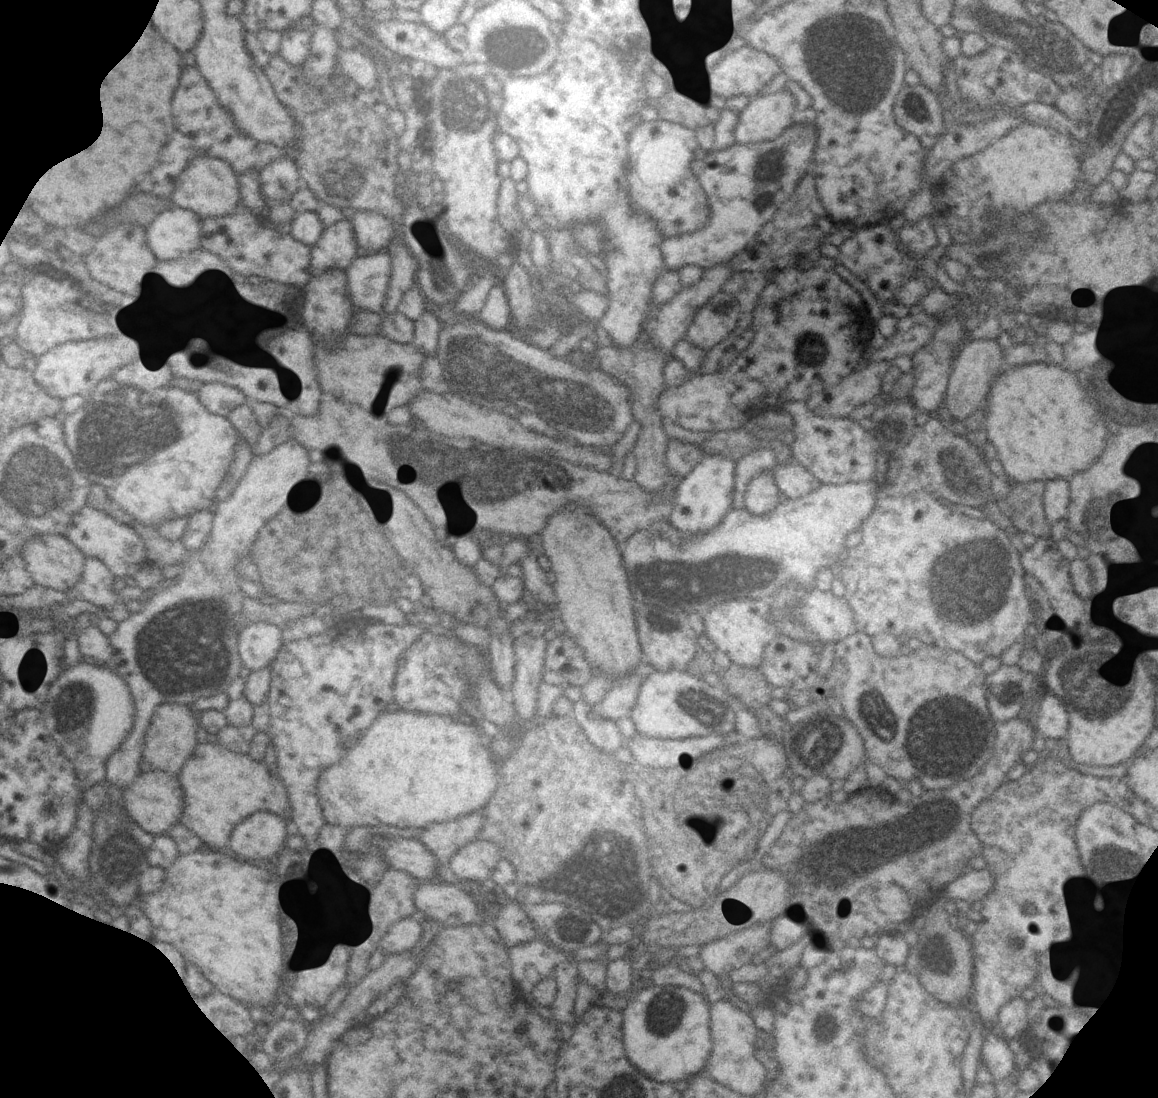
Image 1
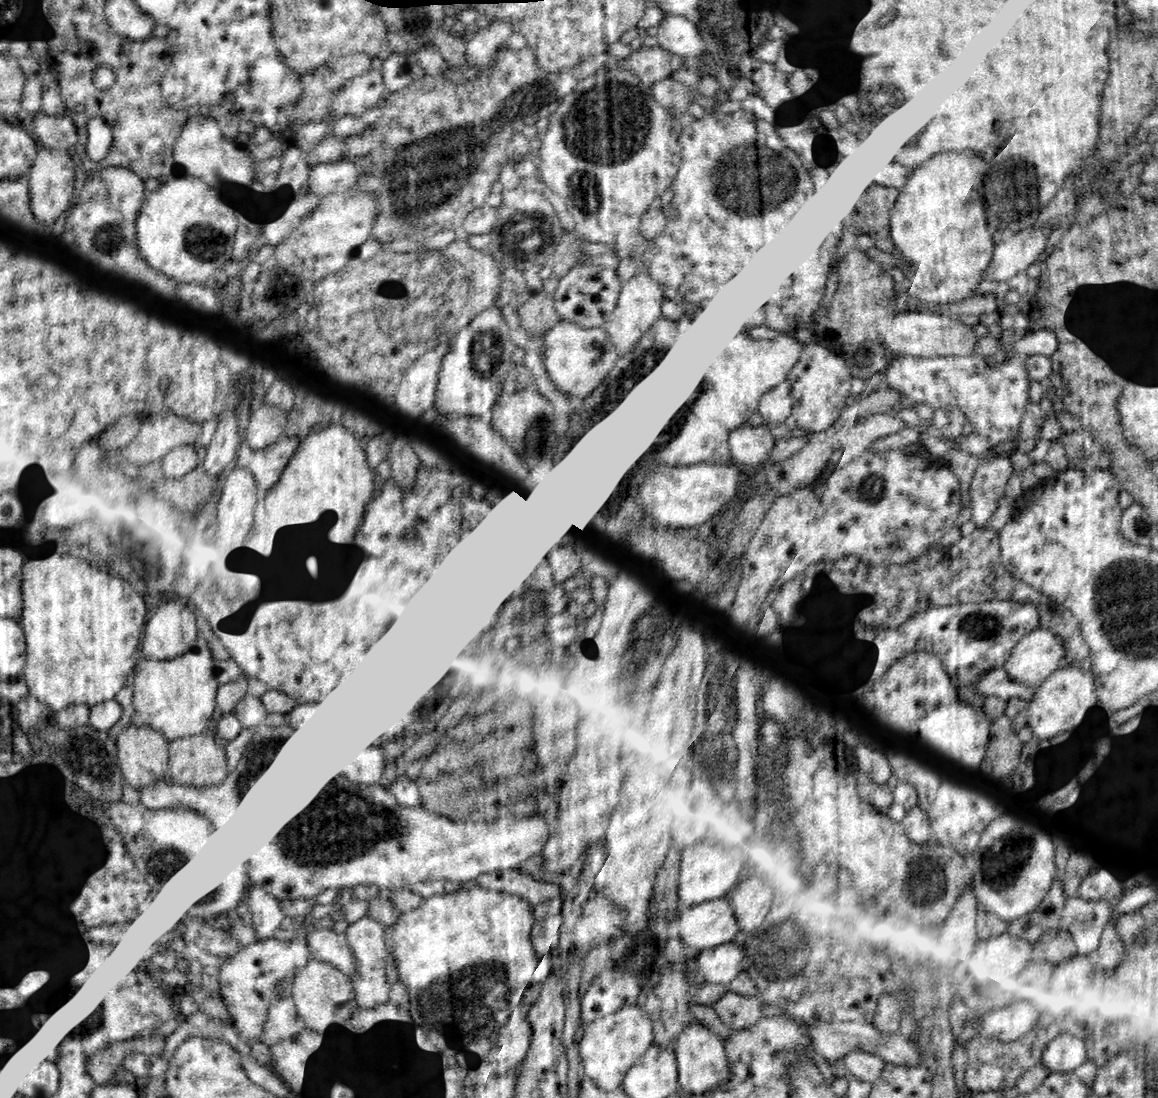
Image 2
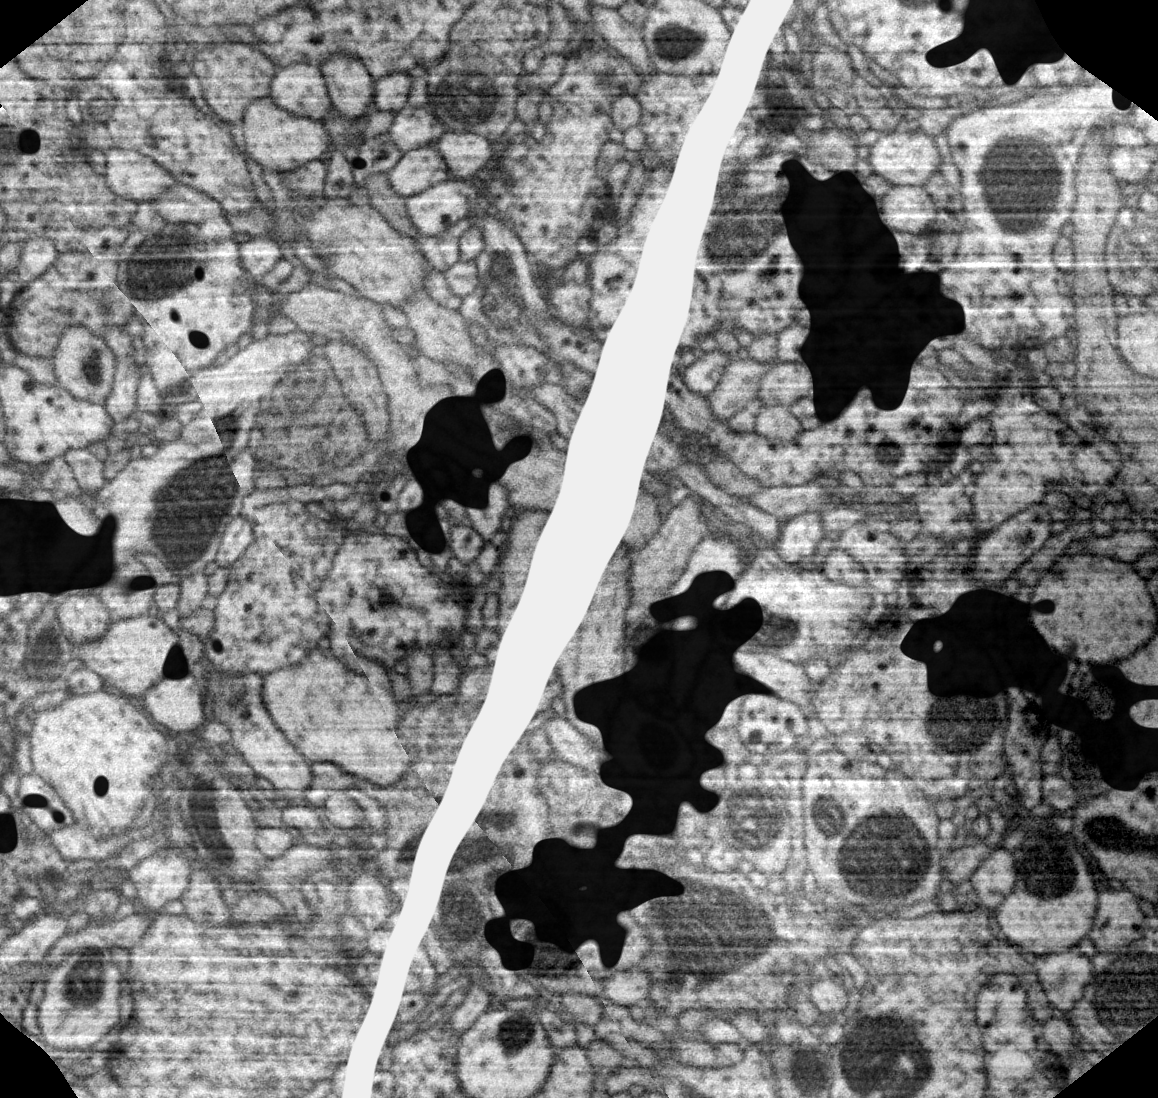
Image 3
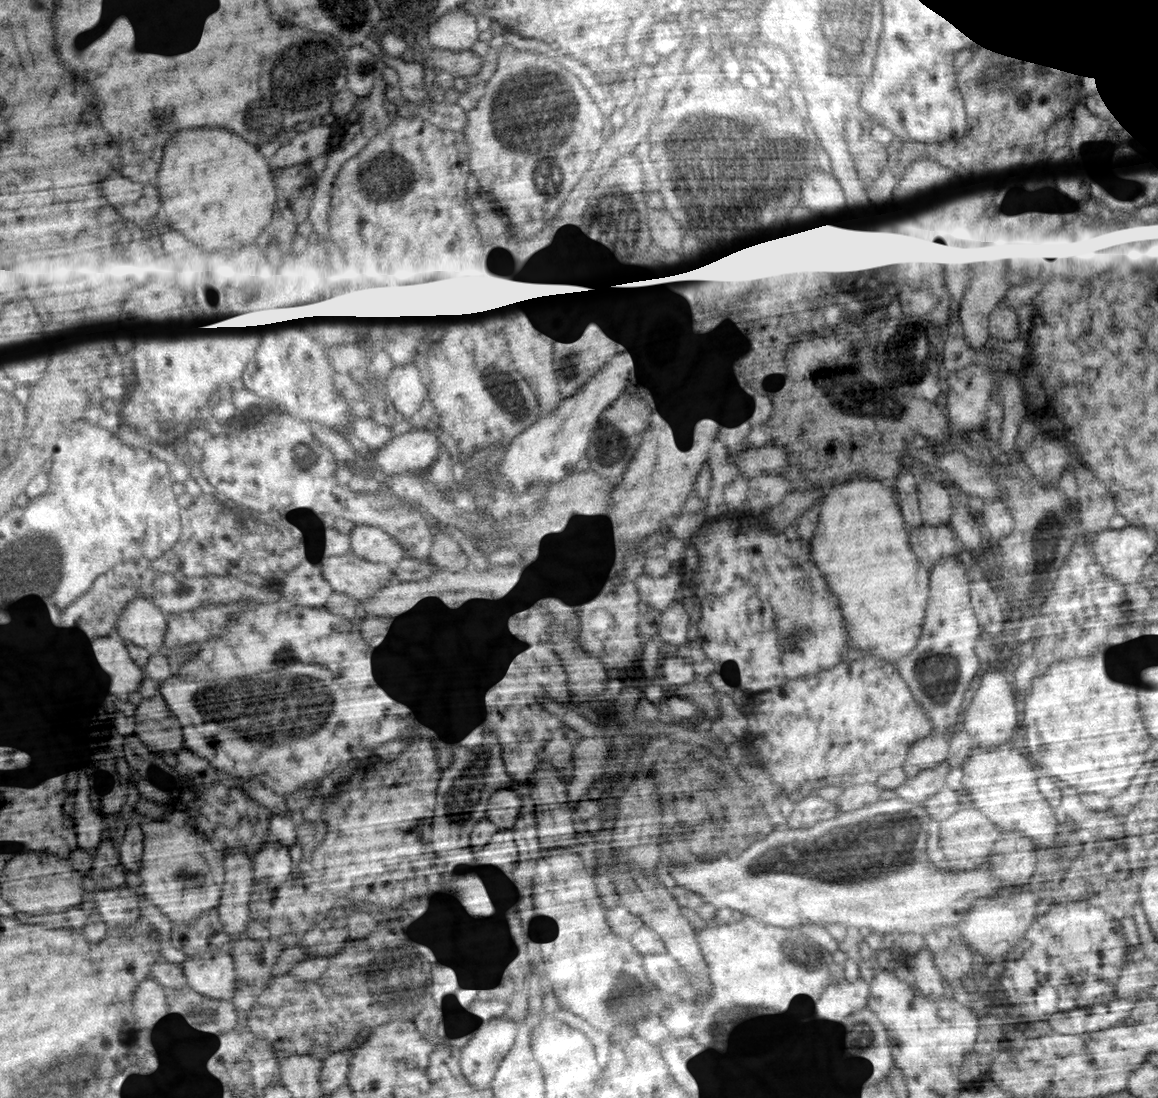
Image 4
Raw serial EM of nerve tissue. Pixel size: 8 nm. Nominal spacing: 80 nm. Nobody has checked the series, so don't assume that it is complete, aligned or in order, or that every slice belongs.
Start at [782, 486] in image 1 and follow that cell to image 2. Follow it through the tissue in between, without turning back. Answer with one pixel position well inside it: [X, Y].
[774, 405]

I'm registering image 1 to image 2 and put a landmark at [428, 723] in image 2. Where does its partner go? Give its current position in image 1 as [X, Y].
[328, 611]

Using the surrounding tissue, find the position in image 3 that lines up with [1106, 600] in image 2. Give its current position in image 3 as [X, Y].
[996, 208]

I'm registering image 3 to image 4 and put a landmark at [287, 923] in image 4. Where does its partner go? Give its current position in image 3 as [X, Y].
[583, 71]

